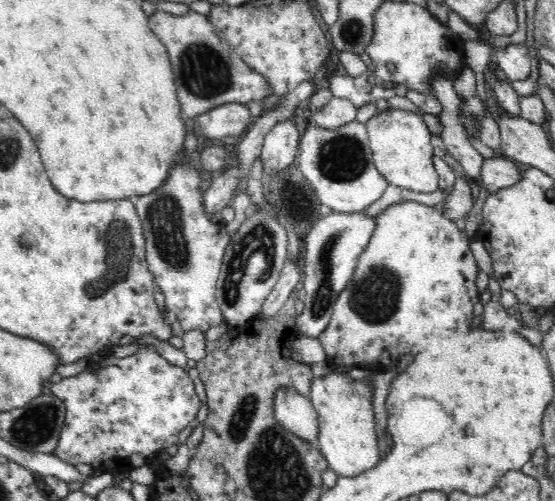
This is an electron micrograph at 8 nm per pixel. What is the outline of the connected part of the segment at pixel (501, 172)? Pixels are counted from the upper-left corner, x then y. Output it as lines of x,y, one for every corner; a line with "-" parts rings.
501,153
501,156
483,162
480,177
489,194
495,194
501,188
509,188
509,186
513,186
513,184
517,184
520,181
522,174
515,164
505,157

